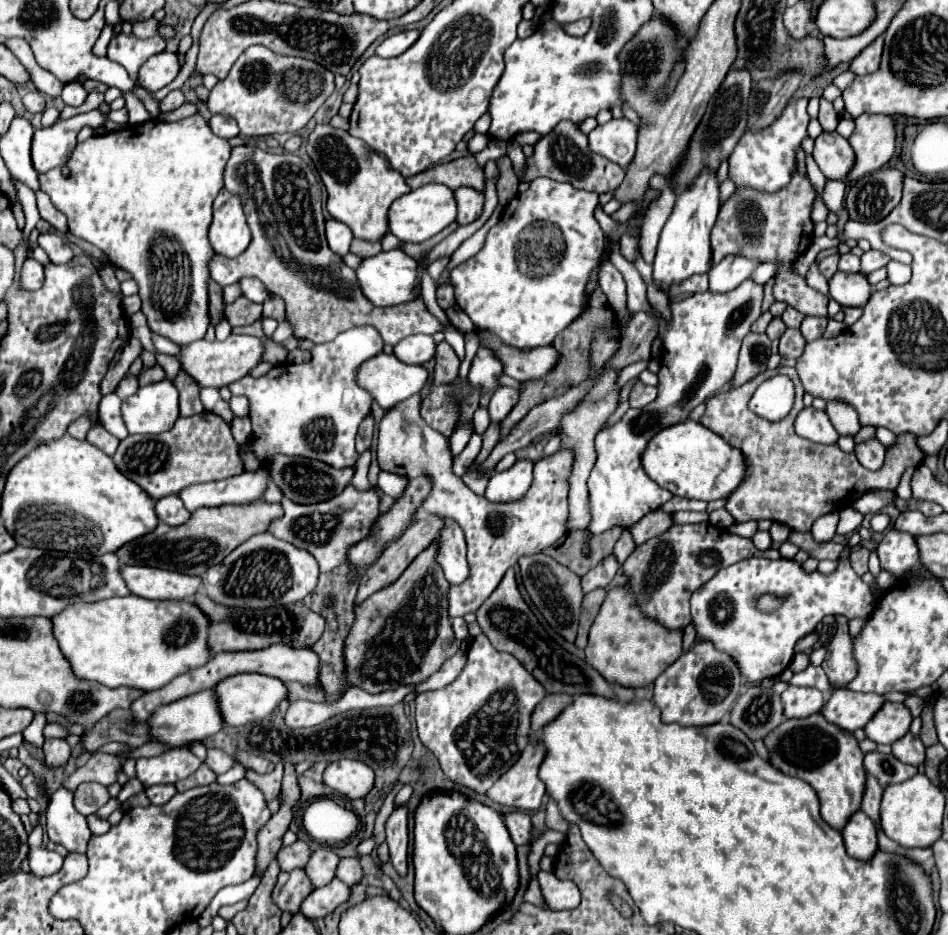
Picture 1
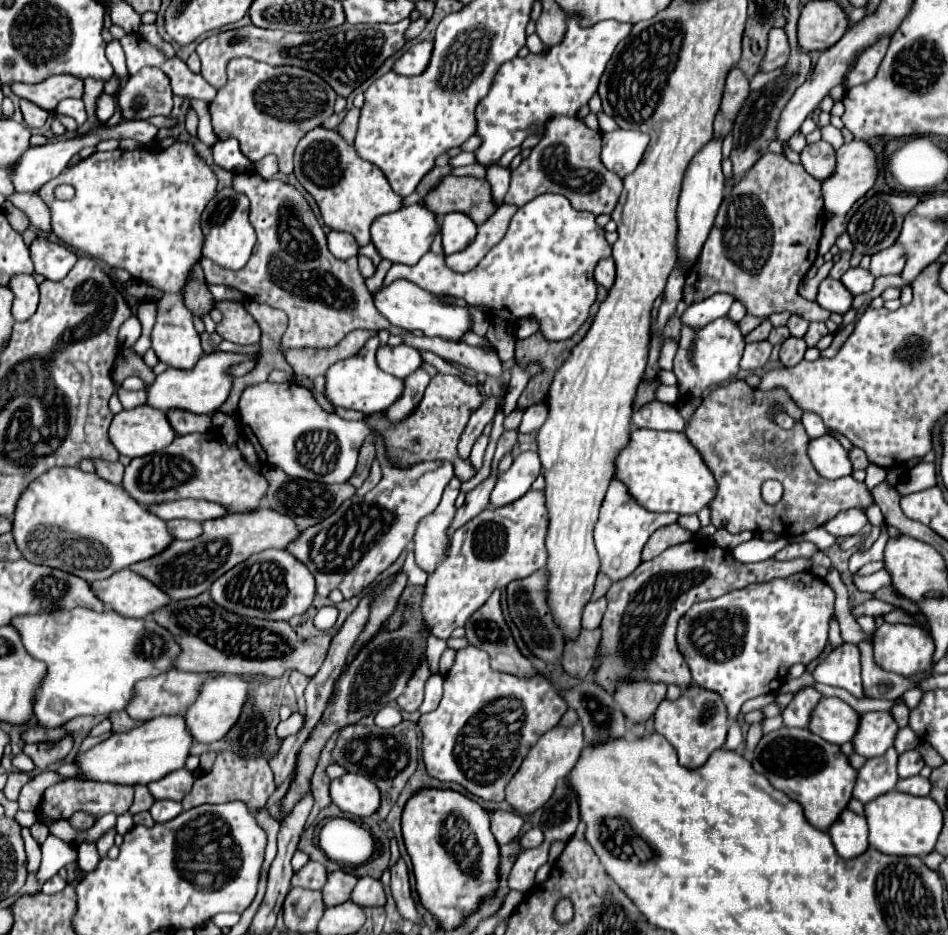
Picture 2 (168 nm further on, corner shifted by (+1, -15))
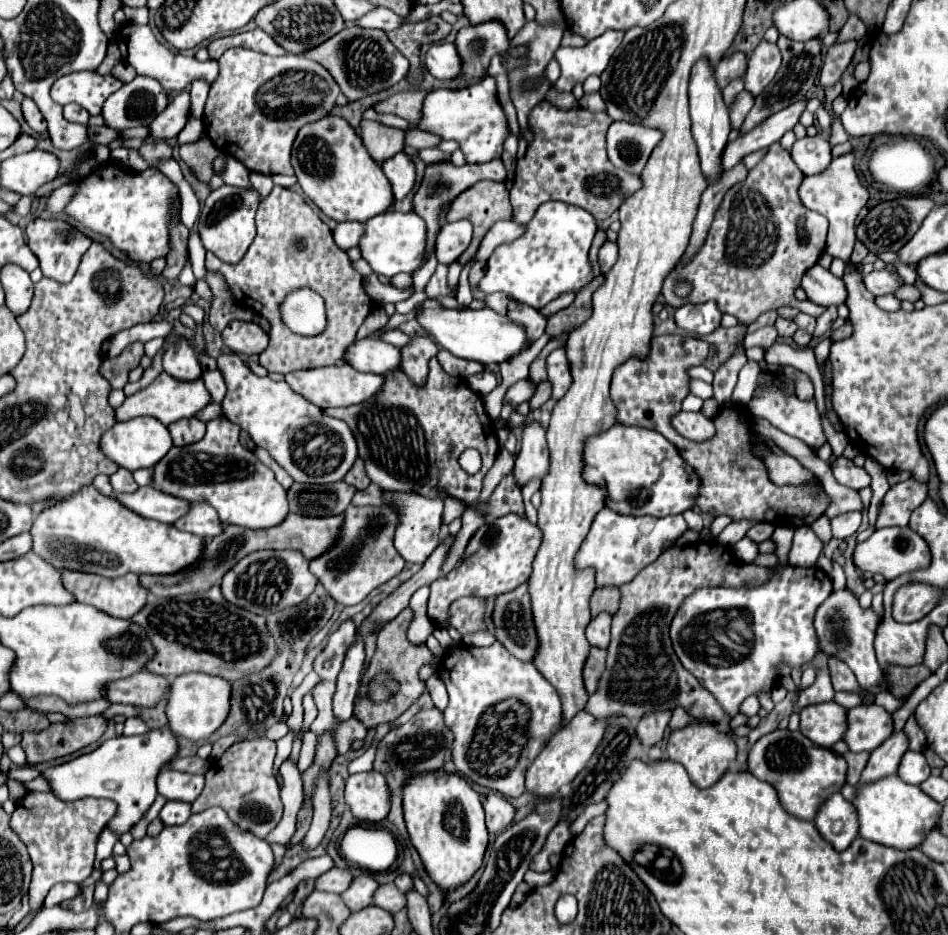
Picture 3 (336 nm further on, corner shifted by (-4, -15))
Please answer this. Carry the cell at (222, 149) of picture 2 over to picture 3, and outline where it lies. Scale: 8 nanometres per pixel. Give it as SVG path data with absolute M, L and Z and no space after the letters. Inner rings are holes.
M228 157L228 167L224 169L224 183L226 185L232 185L232 187L240 187L240 189L252 189L250 181L248 181L248 169L238 161L238 159L232 159Z

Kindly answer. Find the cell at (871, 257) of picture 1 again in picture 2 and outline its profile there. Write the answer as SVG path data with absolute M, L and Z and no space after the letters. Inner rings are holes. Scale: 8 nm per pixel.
M889 247L885 251L879 251L871 257L869 273L873 277L883 277L883 275L895 275L903 269L903 249L901 247Z

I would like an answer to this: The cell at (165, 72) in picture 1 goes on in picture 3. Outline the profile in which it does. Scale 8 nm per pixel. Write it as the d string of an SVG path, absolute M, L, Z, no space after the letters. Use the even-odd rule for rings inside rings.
M136 77L126 83L120 91L112 93L102 107L104 125L112 129L130 129L148 125L164 107L168 105L168 95L156 83L156 79Z

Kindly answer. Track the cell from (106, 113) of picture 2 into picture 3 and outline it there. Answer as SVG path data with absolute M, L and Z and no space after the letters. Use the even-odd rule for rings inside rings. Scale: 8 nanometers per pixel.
M80 71L64 75L52 87L52 99L60 105L78 103L90 115L100 115L104 101L122 87L114 75L98 75L96 71Z

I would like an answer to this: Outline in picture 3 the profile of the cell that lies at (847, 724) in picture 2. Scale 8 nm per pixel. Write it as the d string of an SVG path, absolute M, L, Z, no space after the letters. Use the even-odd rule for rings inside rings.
M834 701L808 705L800 713L800 731L820 747L832 747L844 735L846 709Z

